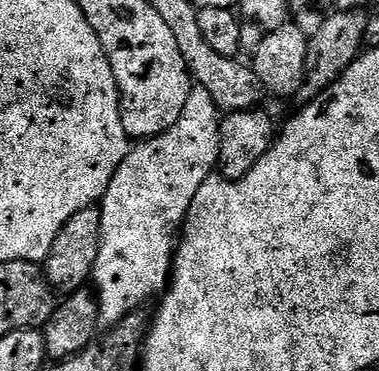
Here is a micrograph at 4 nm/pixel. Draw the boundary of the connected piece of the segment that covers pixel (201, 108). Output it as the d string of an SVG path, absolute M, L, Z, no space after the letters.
M195 86L187 98L187 106L183 106L183 114L179 114L179 122L175 122L175 126L171 126L171 130L163 134L134 143L115 170L111 186L107 186L105 197L99 201L101 241L99 258L95 258L91 277L102 325L117 324L138 311L142 307L140 304L147 303L153 295L156 297L164 293L173 267L178 229L185 223L185 215L189 213L191 202L195 194L199 194L199 186L203 186L208 176L214 175L217 167L222 119L223 113L215 106L215 98L211 98L207 90Z

